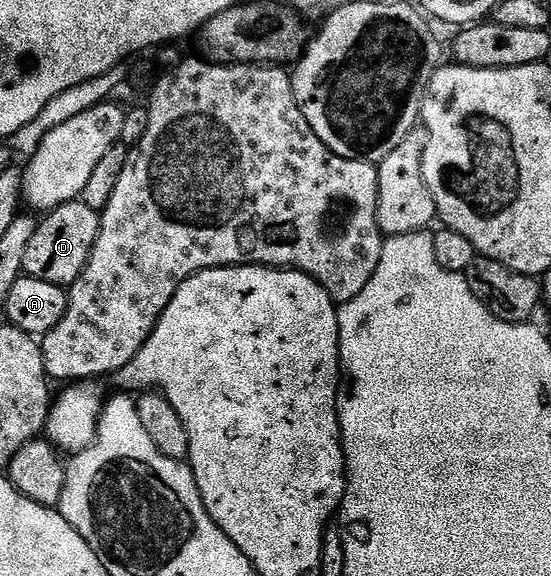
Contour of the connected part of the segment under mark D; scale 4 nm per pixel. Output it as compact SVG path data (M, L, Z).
M82 201L63 203L38 220L33 241L25 249L24 272L41 281L67 289L77 281L91 256L93 245L99 236L100 212L89 209Z

